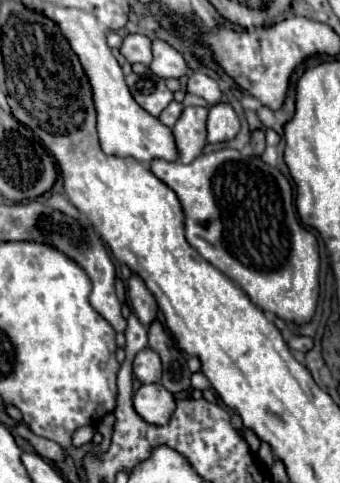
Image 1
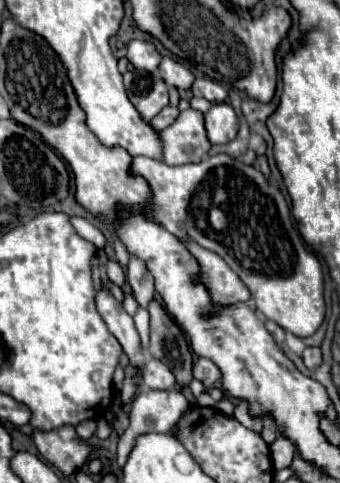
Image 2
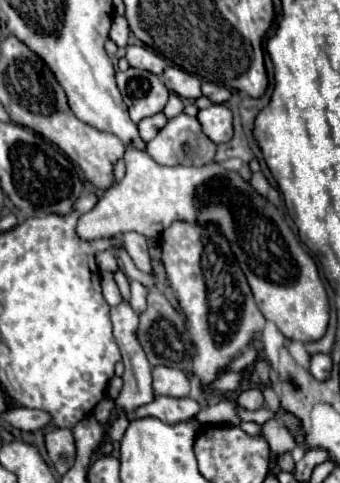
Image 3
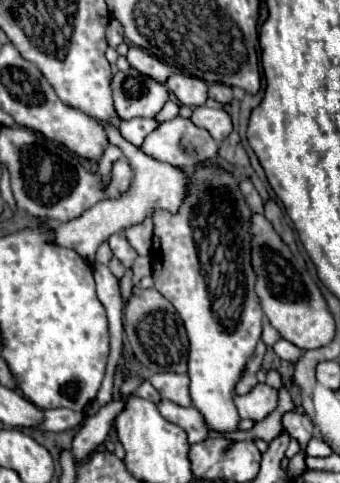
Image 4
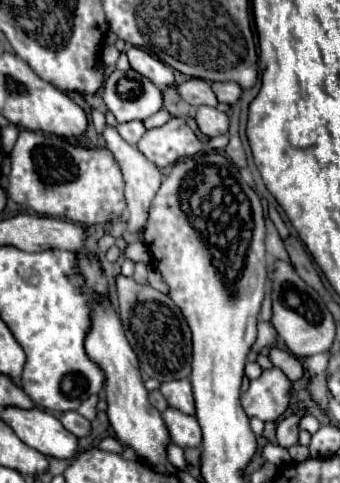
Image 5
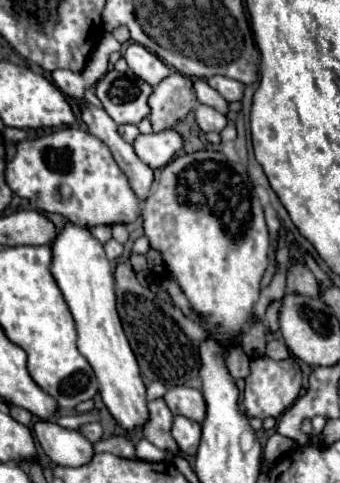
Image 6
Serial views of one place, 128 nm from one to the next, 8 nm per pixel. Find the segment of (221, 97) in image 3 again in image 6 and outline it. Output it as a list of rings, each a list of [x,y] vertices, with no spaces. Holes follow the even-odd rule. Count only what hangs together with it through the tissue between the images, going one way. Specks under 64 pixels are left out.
[[[212,76],[208,80],[208,84],[218,90],[222,94],[224,100],[228,102],[238,102],[242,100],[242,92],[244,92],[244,84],[240,84],[238,80],[232,80],[232,78],[226,78],[226,76]]]

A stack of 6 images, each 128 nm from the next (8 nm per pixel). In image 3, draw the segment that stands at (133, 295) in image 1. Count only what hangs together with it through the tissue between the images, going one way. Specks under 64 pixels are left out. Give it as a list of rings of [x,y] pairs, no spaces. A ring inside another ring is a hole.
[[[124,232],[120,238],[122,238],[122,244],[124,244],[126,252],[134,260],[136,268],[146,272],[146,274],[154,274],[152,272],[152,264],[150,264],[150,254],[148,254],[146,238],[140,236],[138,232]]]

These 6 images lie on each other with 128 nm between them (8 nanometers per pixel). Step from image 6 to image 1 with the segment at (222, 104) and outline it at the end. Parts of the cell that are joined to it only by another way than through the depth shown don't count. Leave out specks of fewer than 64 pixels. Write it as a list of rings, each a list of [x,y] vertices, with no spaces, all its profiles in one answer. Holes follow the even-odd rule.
[[[152,40],[152,64],[150,70],[160,78],[180,78],[186,74],[184,56],[164,40]]]

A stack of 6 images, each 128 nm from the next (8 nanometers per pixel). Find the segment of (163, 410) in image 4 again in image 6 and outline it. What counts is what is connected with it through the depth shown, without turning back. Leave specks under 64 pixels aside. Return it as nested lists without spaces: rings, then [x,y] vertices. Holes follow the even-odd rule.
[[[174,416],[172,436],[174,436],[176,444],[180,446],[182,454],[194,456],[198,450],[198,444],[200,444],[200,424],[192,422],[184,416]]]

